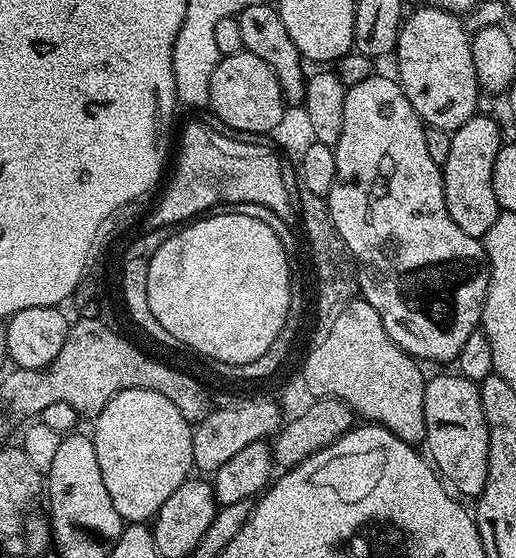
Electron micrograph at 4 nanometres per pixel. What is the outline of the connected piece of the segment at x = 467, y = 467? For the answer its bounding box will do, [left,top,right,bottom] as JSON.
[423,371,489,498]

